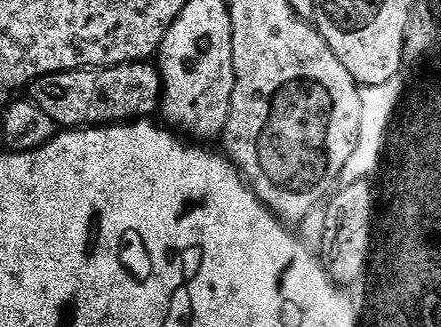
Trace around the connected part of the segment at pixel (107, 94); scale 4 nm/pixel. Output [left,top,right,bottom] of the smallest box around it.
[31,61,162,129]

